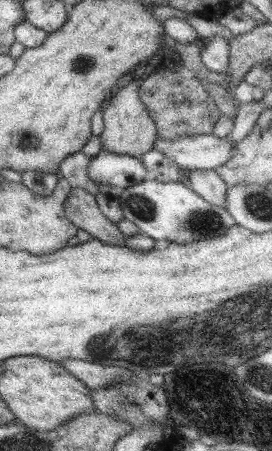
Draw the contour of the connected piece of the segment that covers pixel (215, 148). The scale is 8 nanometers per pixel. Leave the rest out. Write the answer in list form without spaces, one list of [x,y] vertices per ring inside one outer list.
[[[199,134],[180,137],[176,140],[164,140],[156,137],[154,150],[172,158],[181,169],[215,170],[232,157],[234,143],[227,137]]]

